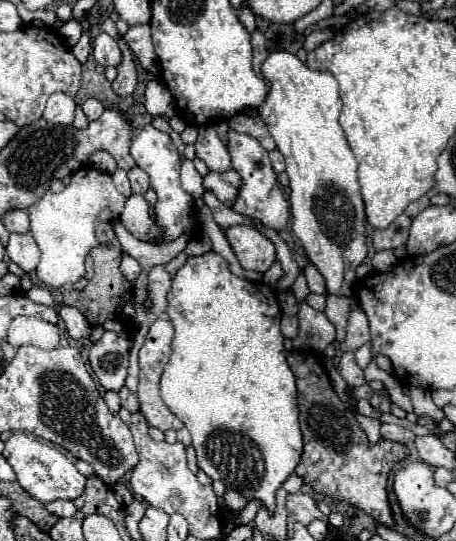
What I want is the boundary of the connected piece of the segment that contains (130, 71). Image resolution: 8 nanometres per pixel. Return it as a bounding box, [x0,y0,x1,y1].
[112,36,138,96]

